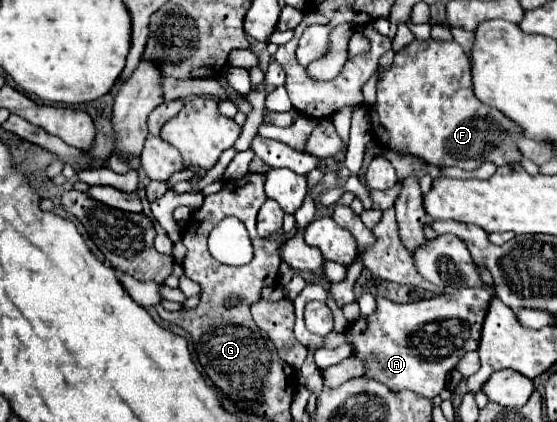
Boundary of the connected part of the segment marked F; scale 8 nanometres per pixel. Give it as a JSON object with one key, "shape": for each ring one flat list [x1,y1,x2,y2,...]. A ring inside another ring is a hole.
{"shape":[[427,39,403,47,377,83,377,101,369,117,381,147,419,155,435,167,475,171,485,161,511,165,523,159,517,147,517,141,525,139,523,129,473,95,471,65,457,41]]}

